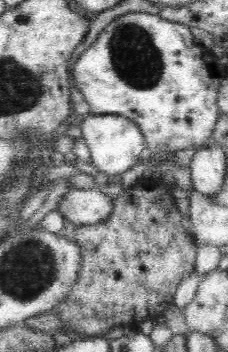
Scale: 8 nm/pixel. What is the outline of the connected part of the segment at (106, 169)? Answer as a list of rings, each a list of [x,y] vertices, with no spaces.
[[[91,114],[77,123],[81,127],[81,136],[87,142],[91,154],[91,164],[96,166],[104,177],[121,174],[139,163],[140,152],[145,148],[145,140],[135,122],[112,114]]]

